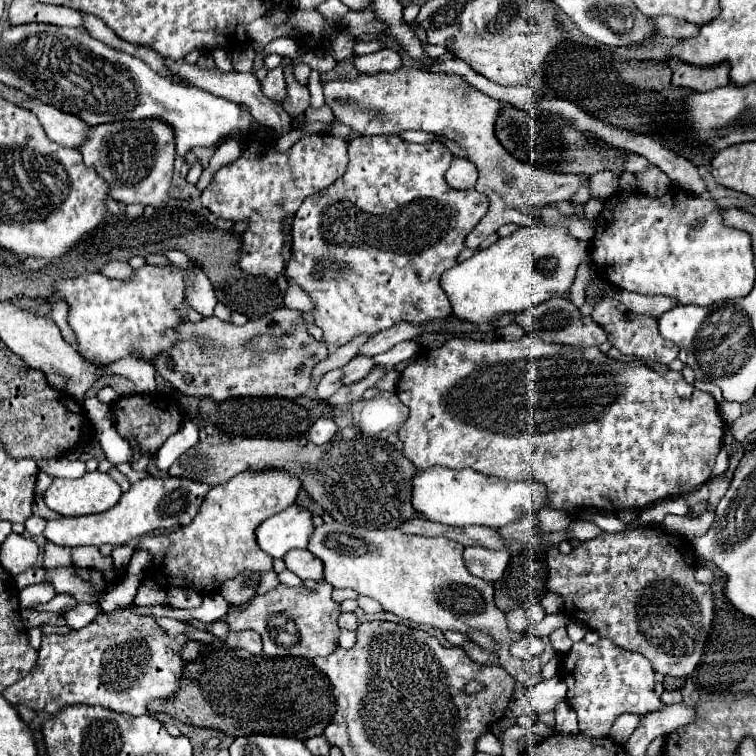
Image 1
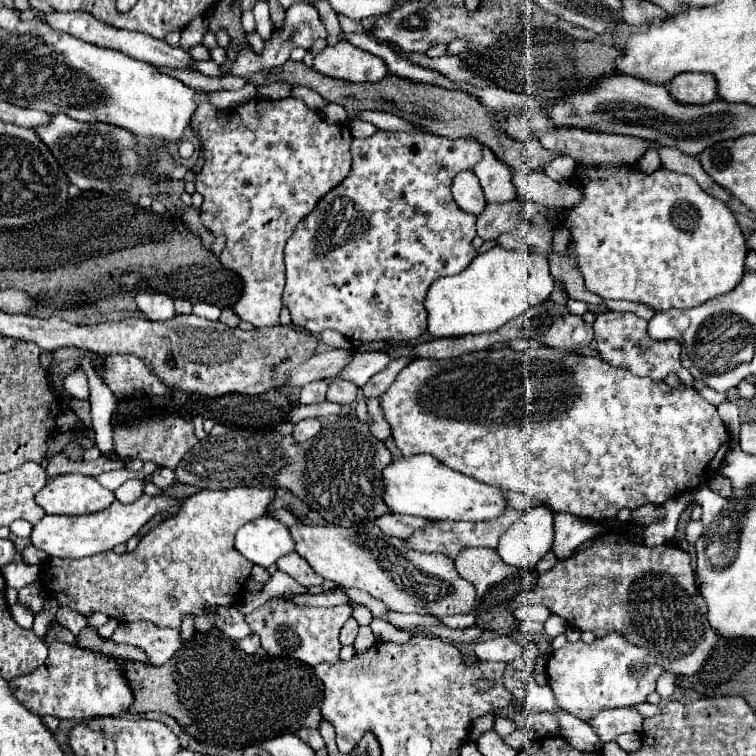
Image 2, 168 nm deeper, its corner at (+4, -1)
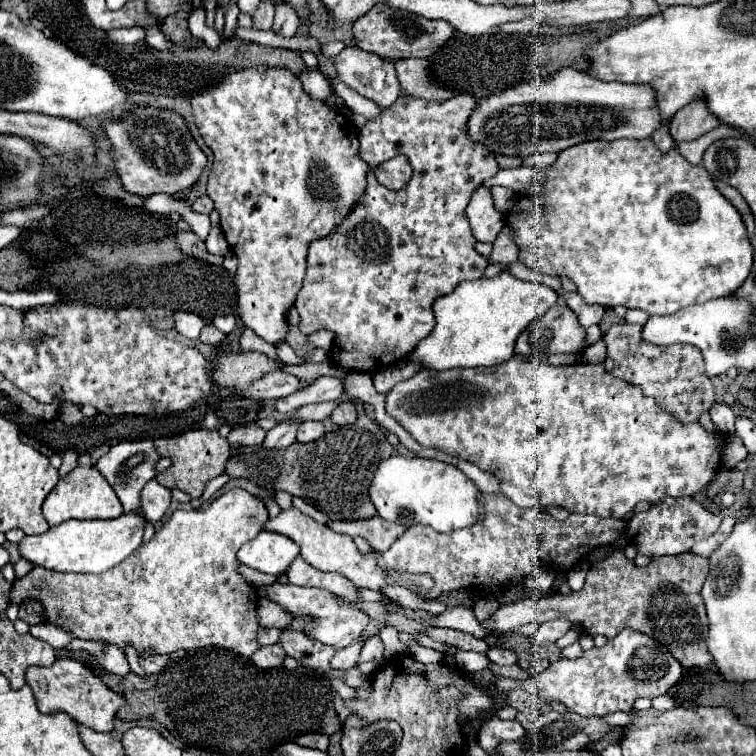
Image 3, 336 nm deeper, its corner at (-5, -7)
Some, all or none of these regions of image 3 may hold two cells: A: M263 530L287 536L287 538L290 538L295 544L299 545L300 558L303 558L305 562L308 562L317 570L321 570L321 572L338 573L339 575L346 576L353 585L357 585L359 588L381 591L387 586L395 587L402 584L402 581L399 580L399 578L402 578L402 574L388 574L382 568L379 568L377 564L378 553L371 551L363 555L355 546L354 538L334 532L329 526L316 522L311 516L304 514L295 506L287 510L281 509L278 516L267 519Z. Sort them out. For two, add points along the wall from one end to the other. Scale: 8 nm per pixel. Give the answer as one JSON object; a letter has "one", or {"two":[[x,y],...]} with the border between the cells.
{"A":"one"}

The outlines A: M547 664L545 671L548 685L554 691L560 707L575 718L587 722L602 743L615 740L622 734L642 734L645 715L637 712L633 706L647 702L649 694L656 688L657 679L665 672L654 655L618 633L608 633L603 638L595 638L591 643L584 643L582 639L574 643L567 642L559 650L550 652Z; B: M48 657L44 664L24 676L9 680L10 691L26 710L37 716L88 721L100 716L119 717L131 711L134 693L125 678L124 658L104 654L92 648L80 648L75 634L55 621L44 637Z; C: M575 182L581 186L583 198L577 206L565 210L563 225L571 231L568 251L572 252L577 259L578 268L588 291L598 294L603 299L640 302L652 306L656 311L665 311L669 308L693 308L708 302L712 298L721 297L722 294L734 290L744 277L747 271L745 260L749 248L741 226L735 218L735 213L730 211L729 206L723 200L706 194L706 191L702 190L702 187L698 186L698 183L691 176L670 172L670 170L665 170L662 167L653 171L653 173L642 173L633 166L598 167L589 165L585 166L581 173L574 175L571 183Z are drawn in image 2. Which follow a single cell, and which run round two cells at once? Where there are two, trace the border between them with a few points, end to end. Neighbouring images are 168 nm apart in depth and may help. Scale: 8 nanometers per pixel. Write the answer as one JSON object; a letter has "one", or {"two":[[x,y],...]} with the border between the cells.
{"A":{"two":[[632,707],[604,709],[598,712],[588,723]]},"B":{"two":[[47,645],[55,639],[76,645]]},"C":"one"}

